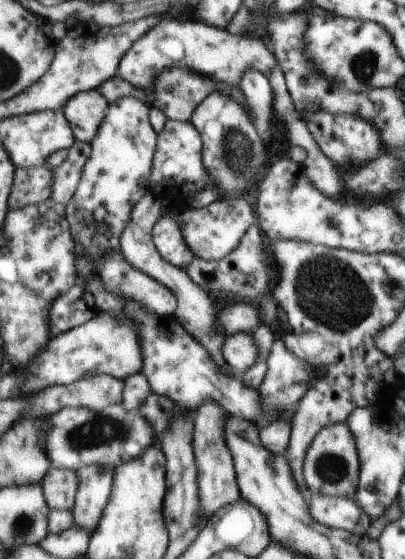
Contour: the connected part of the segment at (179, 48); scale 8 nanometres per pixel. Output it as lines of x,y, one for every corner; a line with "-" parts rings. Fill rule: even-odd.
177,16
169,20
161,20
150,32
147,32
142,38
139,38
125,54
125,58
121,60
117,75
131,82
131,85
136,88
153,90
157,78
161,76
161,72
163,72
165,68
181,66
181,68
189,68
189,70
209,76
209,78
215,80
215,82
235,86
235,88
239,88
239,92
243,94
243,90
241,90
241,80
243,80
245,72
256,69
261,70
263,74
268,76
273,72
273,68
275,68
277,62
278,59
275,54
273,54
267,39
250,36
235,36
235,34
231,34
231,32
227,32
225,29
211,27
204,21
196,20
188,16

